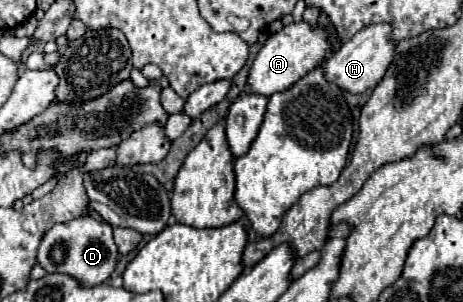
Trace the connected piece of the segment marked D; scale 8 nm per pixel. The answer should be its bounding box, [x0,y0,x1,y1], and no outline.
[38,216,118,286]

